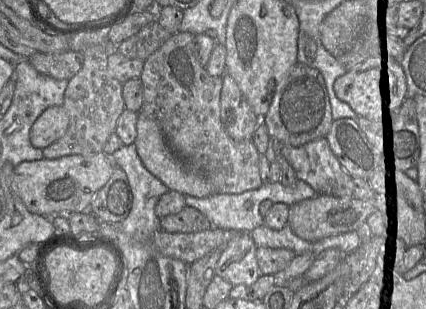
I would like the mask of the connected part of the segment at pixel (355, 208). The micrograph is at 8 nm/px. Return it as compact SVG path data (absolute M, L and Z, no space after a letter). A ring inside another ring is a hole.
M380 166L369 179L377 195L370 200L355 198L342 198L329 195L318 195L311 199L306 199L290 207L288 224L294 233L300 238L316 242L331 236L337 236L358 228L367 221L368 217L390 204L393 200L393 177L384 166ZM385 193L386 198L378 195Z

